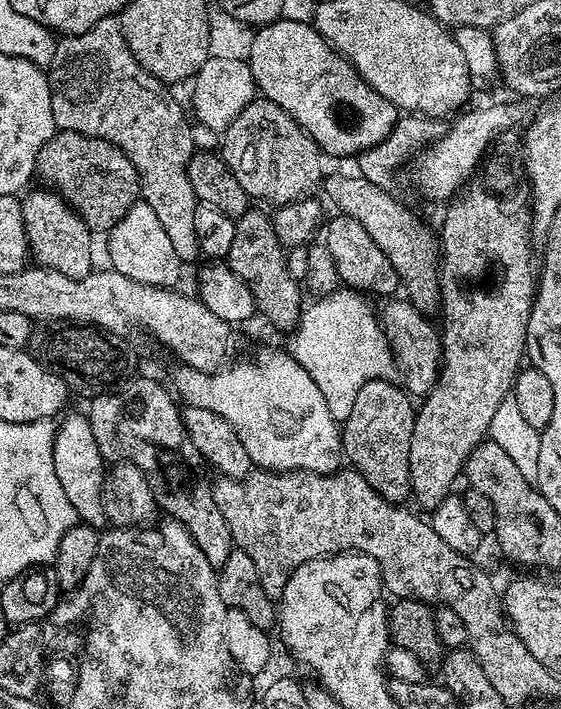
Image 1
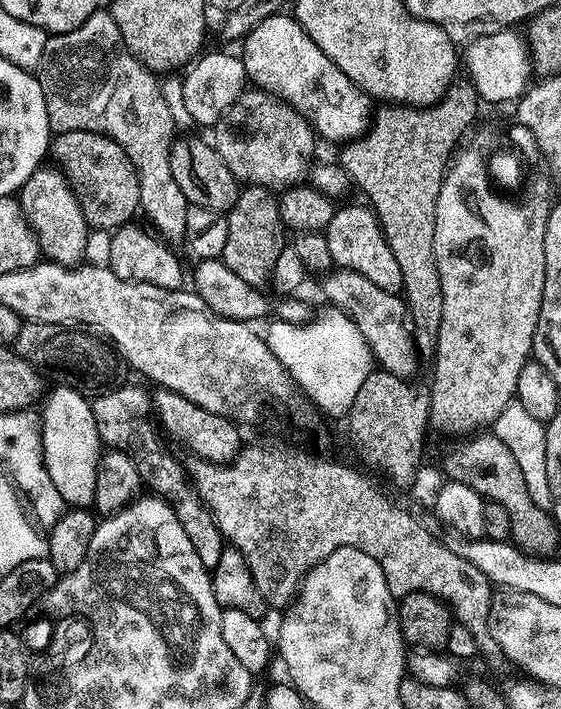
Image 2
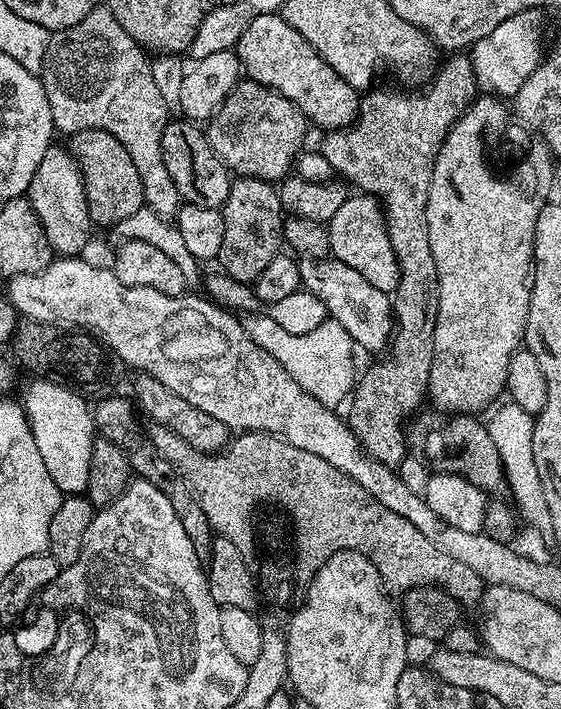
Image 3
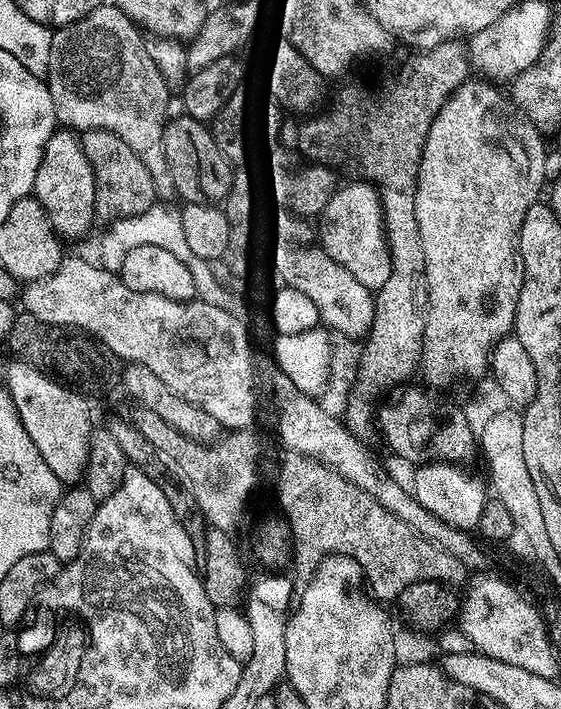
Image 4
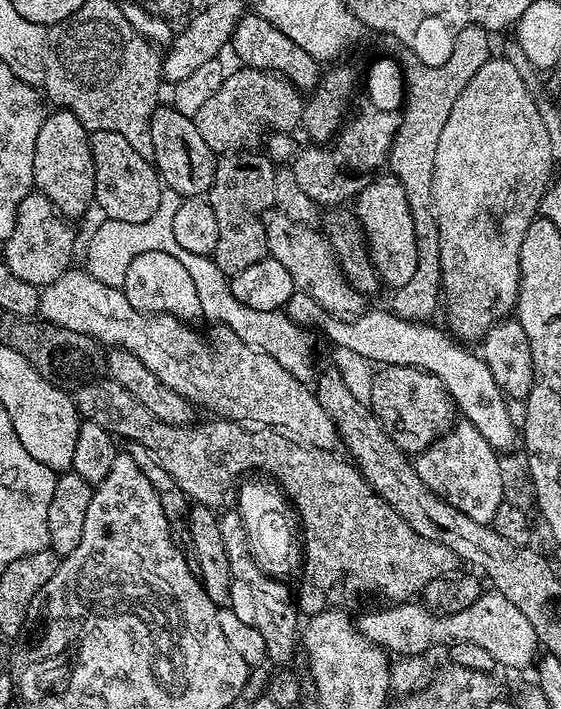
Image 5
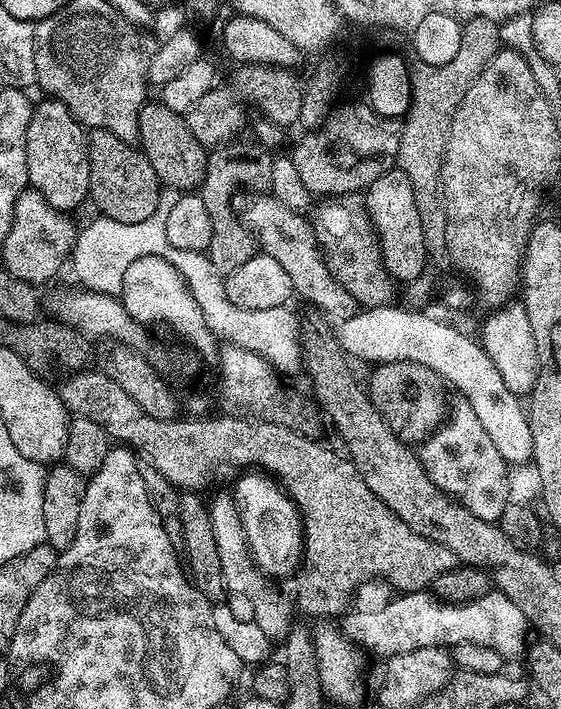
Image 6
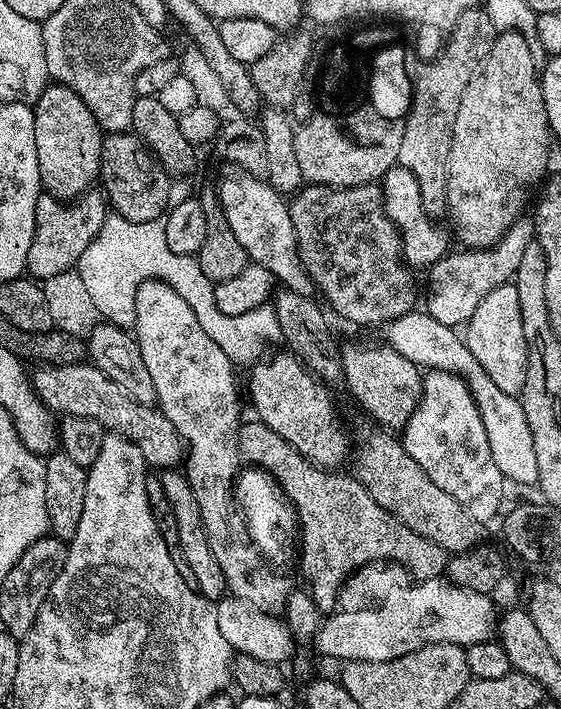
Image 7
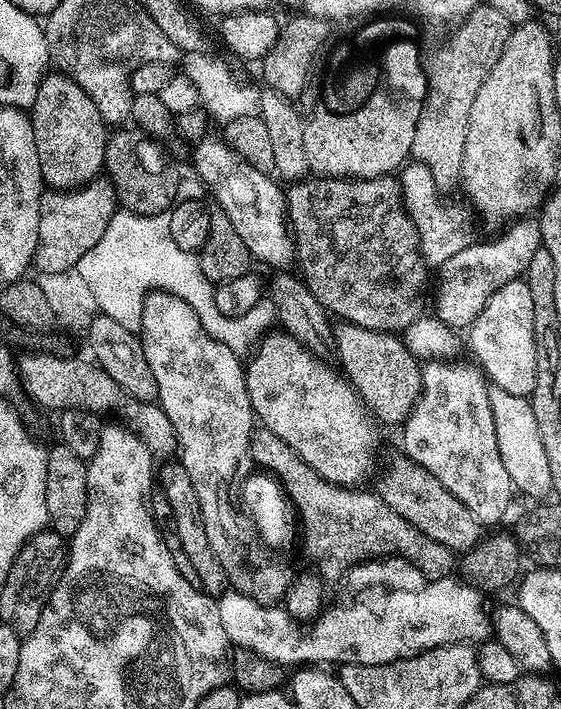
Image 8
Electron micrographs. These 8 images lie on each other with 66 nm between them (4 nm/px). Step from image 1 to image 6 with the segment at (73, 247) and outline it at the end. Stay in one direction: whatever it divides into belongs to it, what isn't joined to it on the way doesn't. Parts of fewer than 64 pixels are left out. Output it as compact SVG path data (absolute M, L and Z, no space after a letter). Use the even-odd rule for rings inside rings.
M44 98L41 104L37 103L32 109L32 121L28 127L28 181L31 187L40 192L42 198L46 198L46 202L50 202L50 206L59 212L71 213L72 208L89 199L90 164L88 132L75 114L61 100Z

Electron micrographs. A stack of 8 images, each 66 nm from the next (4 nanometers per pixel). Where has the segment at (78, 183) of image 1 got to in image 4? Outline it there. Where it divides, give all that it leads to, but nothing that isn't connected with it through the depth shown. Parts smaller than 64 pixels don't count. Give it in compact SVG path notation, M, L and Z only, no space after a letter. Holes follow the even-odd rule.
M91 128L80 136L80 145L94 170L94 182L96 183L96 214L104 222L121 220L122 218L134 218L138 214L146 214L152 204L157 203L156 187L158 181L150 178L150 170L118 138L118 134L110 134L110 130L98 130Z

